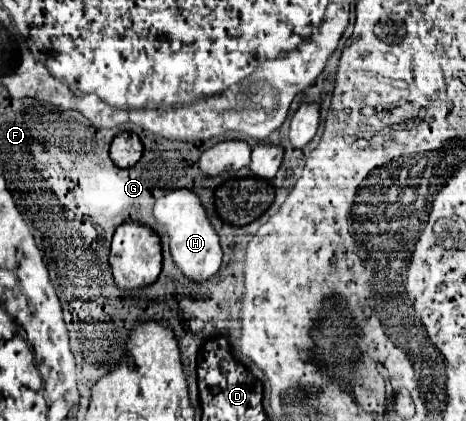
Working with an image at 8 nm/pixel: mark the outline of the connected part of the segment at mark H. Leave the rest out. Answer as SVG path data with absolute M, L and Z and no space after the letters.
M189 188L171 190L163 198L157 200L153 214L155 214L157 222L163 224L169 232L171 256L173 256L175 264L181 268L181 272L185 272L185 276L189 276L197 282L209 280L209 276L213 276L219 270L223 254L221 254L221 246L219 246L219 236L217 236L215 228L211 226L205 206L199 200L199 196Z

